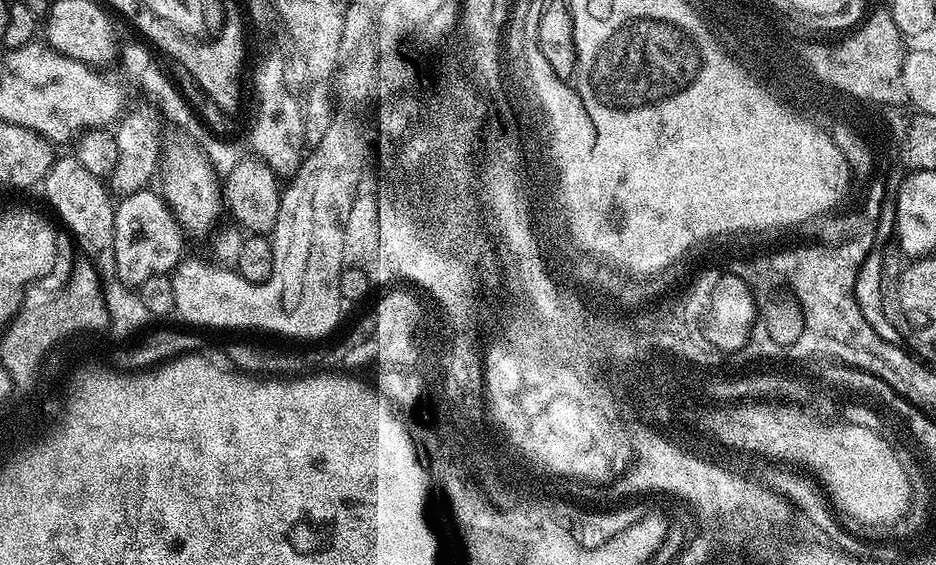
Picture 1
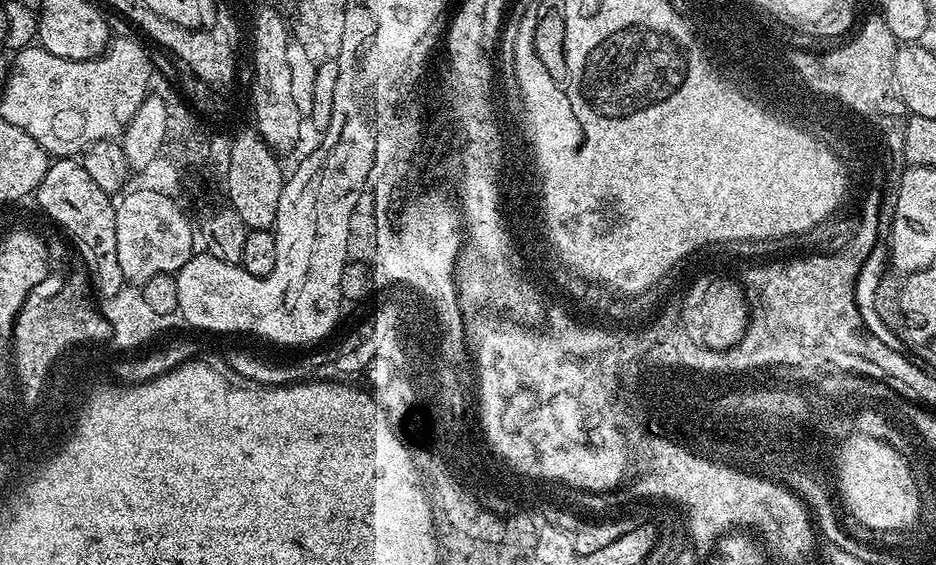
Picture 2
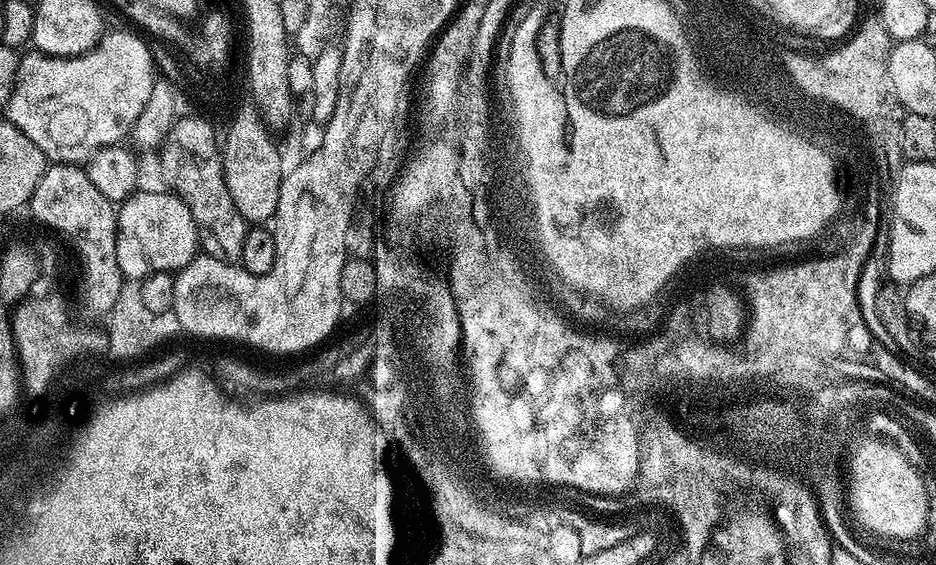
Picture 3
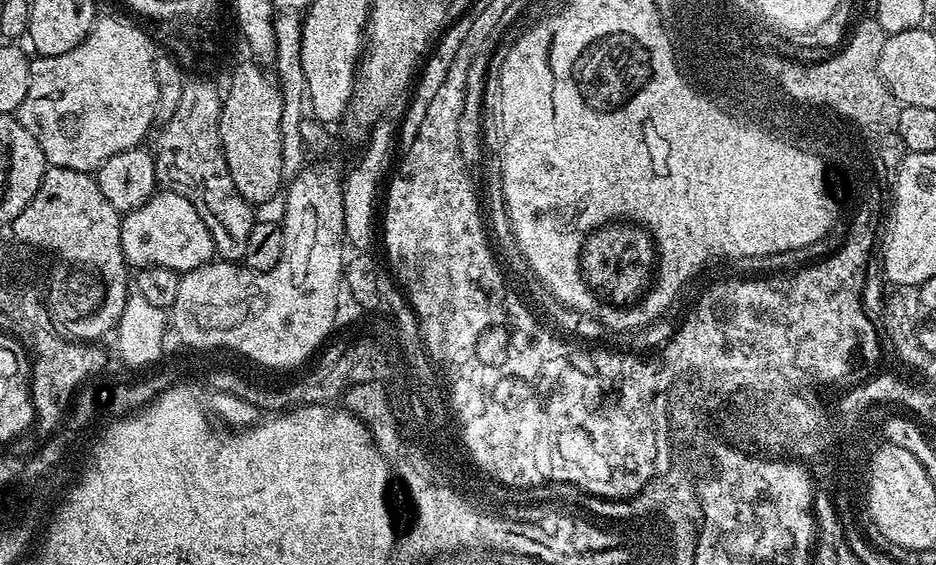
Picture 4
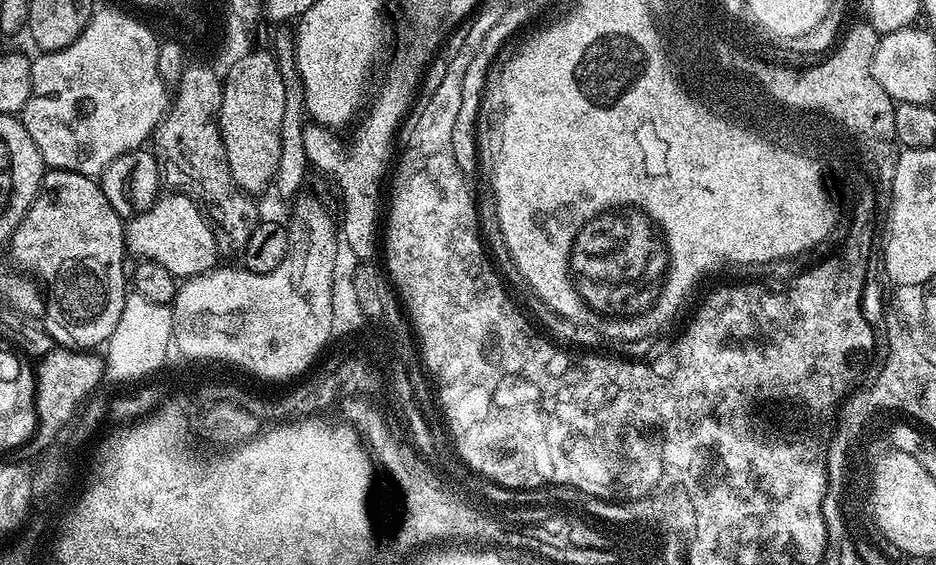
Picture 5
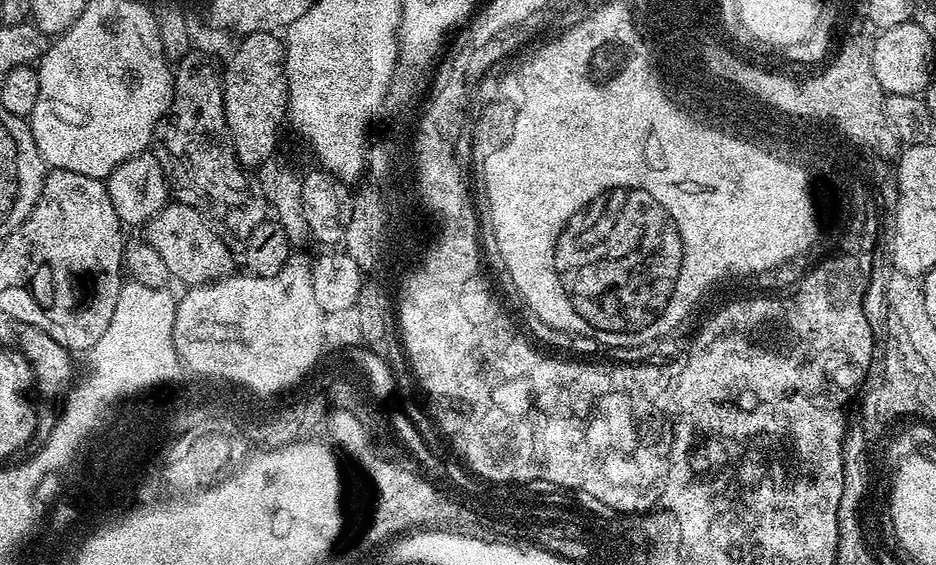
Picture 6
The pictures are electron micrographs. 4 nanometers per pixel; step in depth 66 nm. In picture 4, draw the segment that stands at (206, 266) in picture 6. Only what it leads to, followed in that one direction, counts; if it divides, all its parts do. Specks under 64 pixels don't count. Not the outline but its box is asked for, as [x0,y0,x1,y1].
[120,189,215,274]

